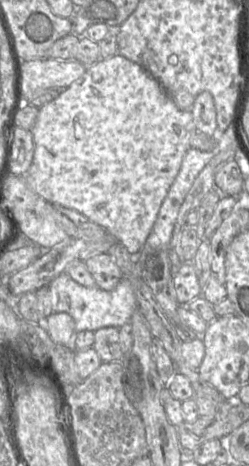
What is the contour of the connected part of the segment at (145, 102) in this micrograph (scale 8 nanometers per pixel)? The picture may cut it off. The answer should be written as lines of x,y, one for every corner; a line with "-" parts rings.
117,53
87,66
87,70
79,79
64,89
57,98
39,108
36,122
31,129
35,151
32,164
26,174
26,181
49,203
74,209
105,228
131,255
136,256
143,249
157,219
161,204
179,172
185,153
190,148
189,139
192,130
197,129
194,127
191,111
179,109
161,84
146,69

